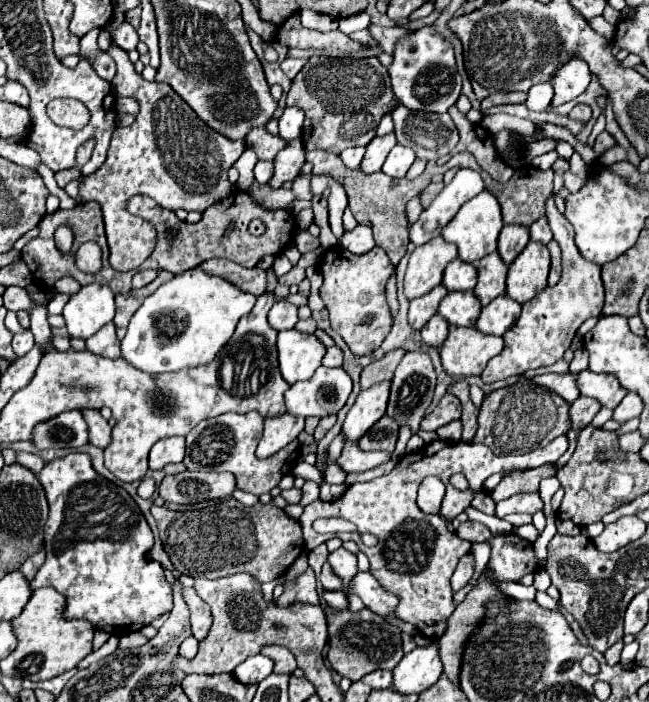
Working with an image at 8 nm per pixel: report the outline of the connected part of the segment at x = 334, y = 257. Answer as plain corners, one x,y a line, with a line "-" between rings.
330,248
320,260
320,270
324,272
324,284
320,288
320,298
324,300
332,328
346,340
356,356
372,354
388,336
392,328
392,314
386,302
386,282
394,272
386,252
374,248
366,256
354,256
344,248

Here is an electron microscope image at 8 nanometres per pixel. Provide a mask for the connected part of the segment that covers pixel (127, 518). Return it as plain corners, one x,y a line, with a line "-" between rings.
68,454
64,458
48,462
40,472
38,480
46,492
50,516
44,526
46,562
38,570
36,578
30,582
32,590
44,586
56,588
66,596
64,616
68,620
88,620
98,630
114,636
126,636
130,632
136,632
172,610
170,582
166,580
162,566
150,560
154,534
140,508
122,486
116,486
114,482
96,474
88,454

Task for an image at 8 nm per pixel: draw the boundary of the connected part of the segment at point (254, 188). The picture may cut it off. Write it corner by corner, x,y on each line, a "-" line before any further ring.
254,182
248,188
250,194
254,194
254,198
268,210
278,210
278,208
288,208
292,204
292,200
296,198
292,190
280,188
280,190
272,190
268,186
260,186
258,182

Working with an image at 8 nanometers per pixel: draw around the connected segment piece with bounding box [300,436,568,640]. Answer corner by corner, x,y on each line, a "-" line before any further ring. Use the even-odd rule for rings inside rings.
562,436
554,438
548,446
536,448
528,454
516,454
516,456
496,456
488,446
478,442
442,442
436,440
432,444
426,444
422,450
414,454
406,454
400,458
400,462
394,466
394,470
386,476
374,478
370,482
360,482
350,486
338,500
334,502
322,502
316,500
314,504
308,504
304,508
304,514
300,516
300,526
304,532
304,542
308,550
314,550
316,546
324,544
332,536
340,540
354,540
358,548
368,556
370,560
370,572
372,576
390,592
400,596
398,604
398,618
404,622
410,622
416,626
426,638
436,640
440,638
448,626
448,618
452,616
456,604
452,600
452,588
450,588
450,576
454,572
460,558
470,550
472,544
458,538
454,532
446,528
448,522
452,522
460,512
464,512
476,492
482,490
482,484
488,476
500,470
524,470
524,468
536,468
544,464
554,464
568,448
568,438
-
452,474
464,474
468,480
468,490
460,492
448,484
-
426,476
436,476
442,482
446,482
446,496
442,502
442,514
424,514
416,506
416,492
420,482
-
338,516
344,520
350,520
356,524
356,532
352,534
318,534
312,528
312,522
316,518
330,518
-
360,534
374,534
378,538
378,544
374,548
366,548
360,540

